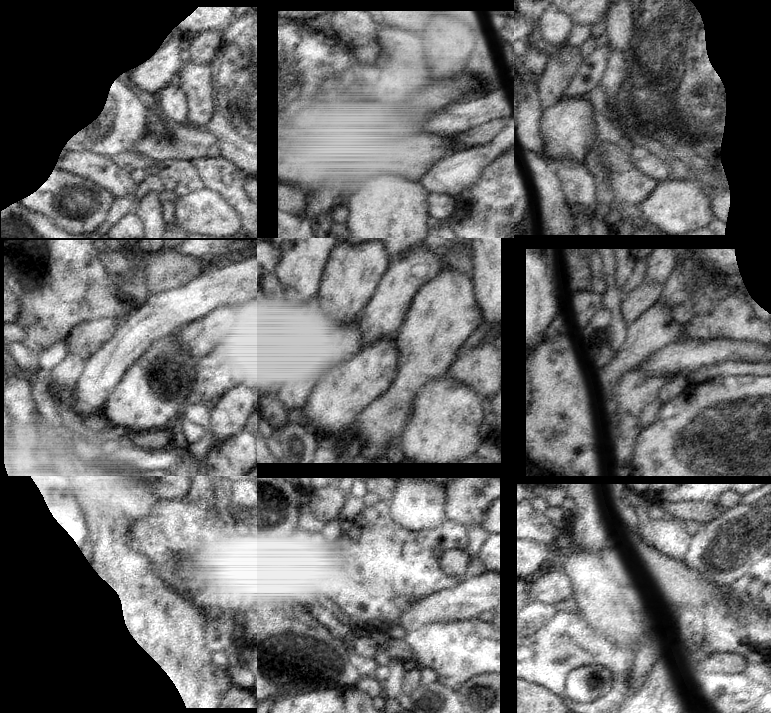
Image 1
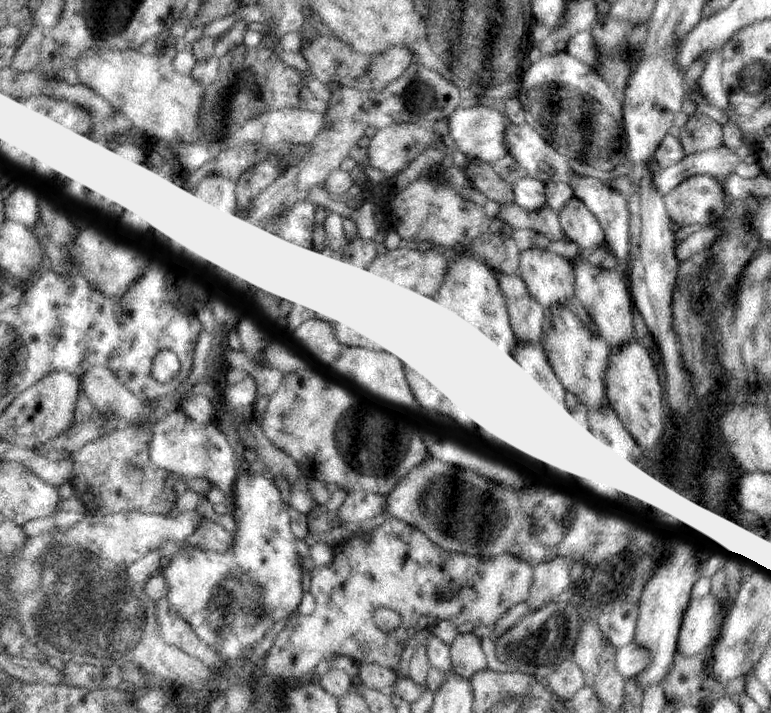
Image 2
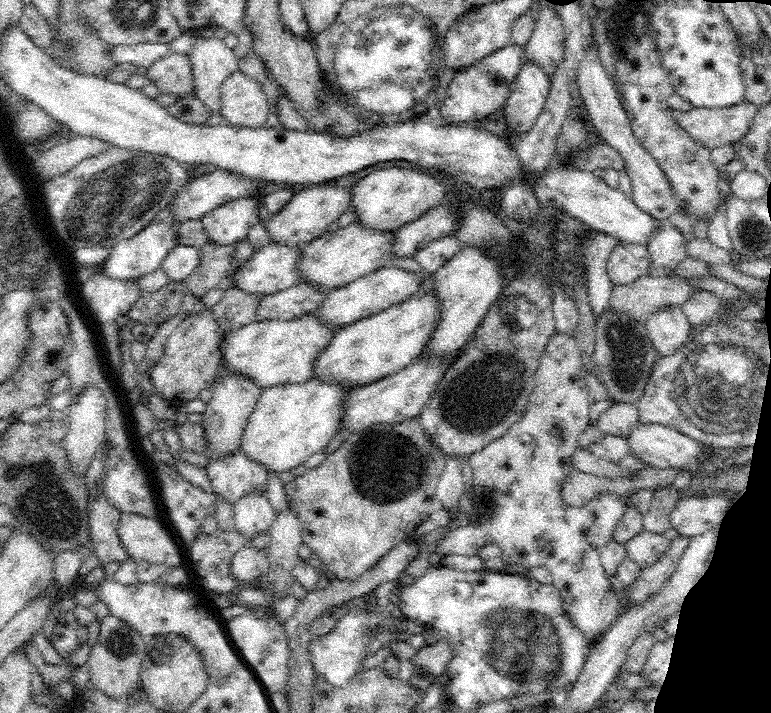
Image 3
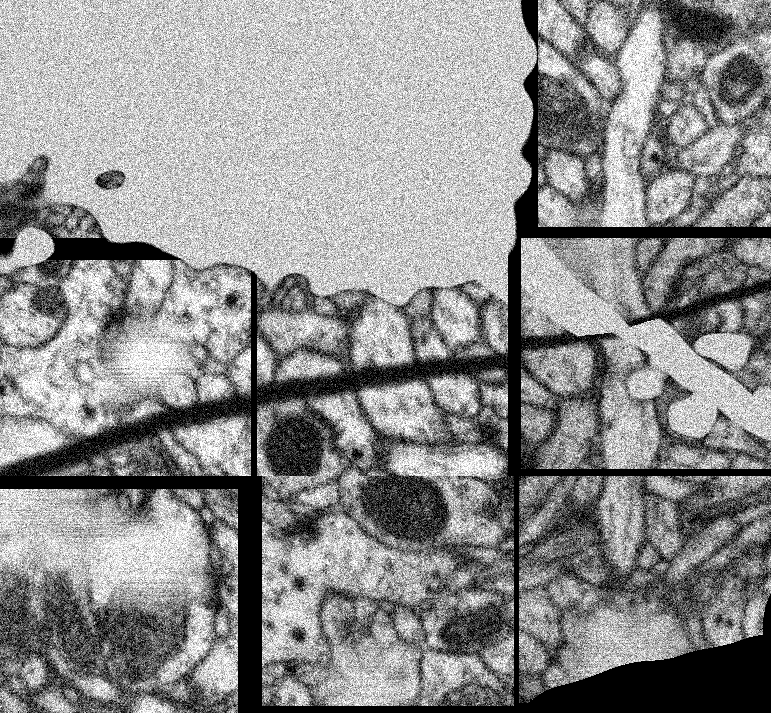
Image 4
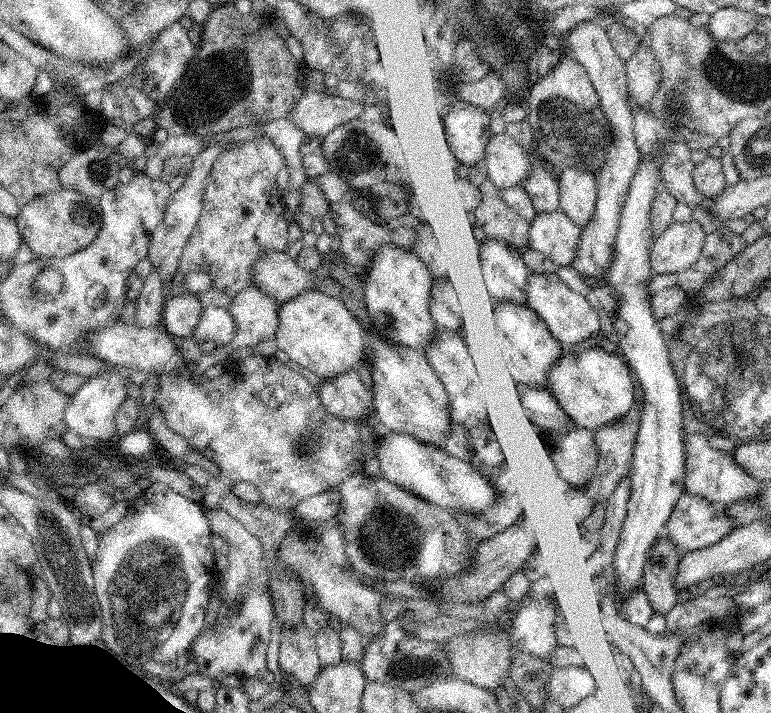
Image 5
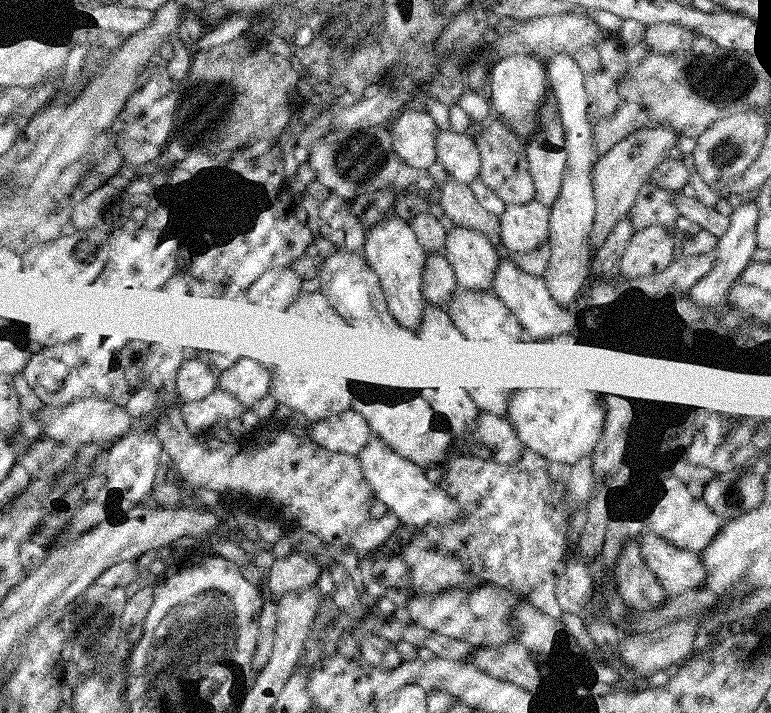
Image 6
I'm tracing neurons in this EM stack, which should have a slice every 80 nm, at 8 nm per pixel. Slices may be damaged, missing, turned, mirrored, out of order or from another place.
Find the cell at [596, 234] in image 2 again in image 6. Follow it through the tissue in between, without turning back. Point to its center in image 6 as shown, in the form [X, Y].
[524, 226]

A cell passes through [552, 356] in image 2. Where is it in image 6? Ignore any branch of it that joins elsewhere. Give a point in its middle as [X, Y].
[494, 330]

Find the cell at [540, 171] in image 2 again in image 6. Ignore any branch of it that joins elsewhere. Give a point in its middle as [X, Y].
[459, 154]

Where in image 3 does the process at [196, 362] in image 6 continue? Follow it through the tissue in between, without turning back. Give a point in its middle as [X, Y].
[249, 562]

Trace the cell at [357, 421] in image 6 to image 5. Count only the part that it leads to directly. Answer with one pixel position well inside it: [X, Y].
[345, 396]

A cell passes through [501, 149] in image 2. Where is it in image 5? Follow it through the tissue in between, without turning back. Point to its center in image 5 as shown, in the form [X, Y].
[468, 131]

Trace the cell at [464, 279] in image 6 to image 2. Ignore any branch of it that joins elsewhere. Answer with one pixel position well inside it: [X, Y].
[550, 278]

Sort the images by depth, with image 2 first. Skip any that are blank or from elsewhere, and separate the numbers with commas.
2, 3, 4, 5, 1, 6

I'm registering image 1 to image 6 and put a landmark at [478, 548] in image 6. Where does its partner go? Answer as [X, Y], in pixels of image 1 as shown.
[515, 215]

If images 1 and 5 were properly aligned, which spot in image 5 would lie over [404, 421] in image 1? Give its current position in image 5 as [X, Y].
[332, 301]

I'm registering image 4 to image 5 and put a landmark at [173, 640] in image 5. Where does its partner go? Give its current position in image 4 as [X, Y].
[181, 660]

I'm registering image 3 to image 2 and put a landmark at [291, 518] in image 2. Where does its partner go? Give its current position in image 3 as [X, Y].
[449, 570]

